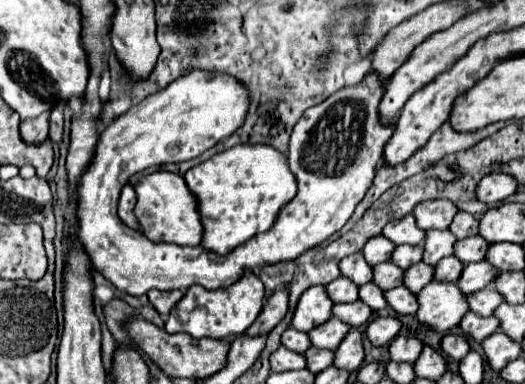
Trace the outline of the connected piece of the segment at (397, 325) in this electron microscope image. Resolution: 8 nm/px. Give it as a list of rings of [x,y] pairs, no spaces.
[[[375,317],[369,327],[367,327],[367,339],[375,345],[387,345],[389,341],[393,341],[401,331],[401,321],[395,317]]]

